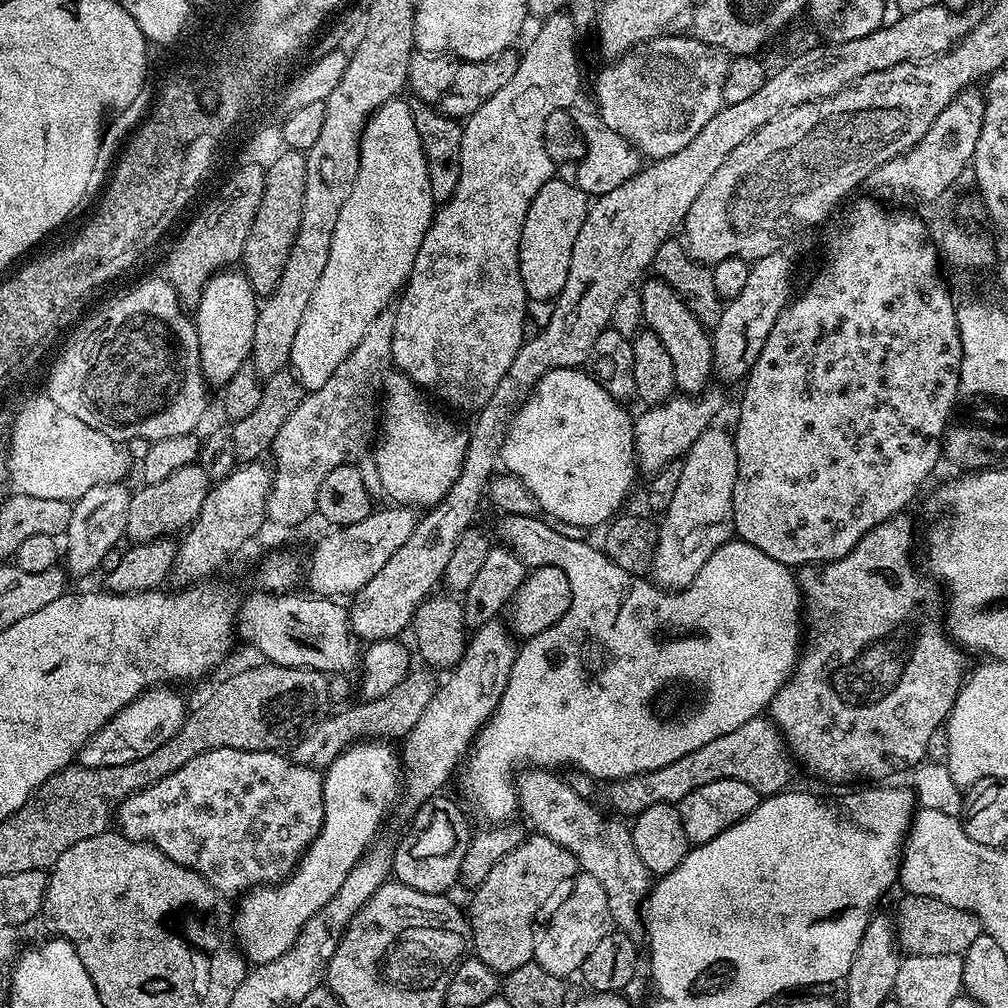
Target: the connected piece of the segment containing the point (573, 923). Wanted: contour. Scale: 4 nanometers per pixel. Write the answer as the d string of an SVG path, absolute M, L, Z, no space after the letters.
M577 875L571 888L572 893L557 906L556 913L539 933L534 957L534 963L542 966L542 970L550 970L550 974L561 978L575 977L590 950L594 950L594 945L602 942L602 938L606 938L606 934L614 928L610 906L606 902L606 890L602 890L598 878Z

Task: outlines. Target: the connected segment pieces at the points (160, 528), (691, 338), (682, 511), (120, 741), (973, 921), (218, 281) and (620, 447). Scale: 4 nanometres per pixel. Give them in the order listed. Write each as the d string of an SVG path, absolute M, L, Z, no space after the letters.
M199 463L174 470L174 474L170 474L170 478L162 478L162 482L140 486L140 489L132 492L130 498L125 537L132 544L150 544L183 533L198 518L202 502L206 502L209 487L208 476Z
M645 279L638 288L642 298L644 323L651 332L658 334L658 338L662 338L662 346L666 346L666 351L670 353L670 362L674 362L674 378L676 379L677 389L684 394L699 394L709 387L710 381L708 379L713 379L714 376L712 338L709 329L704 328L702 322L698 322L698 318L694 318L694 314L690 314L690 306L686 306L683 298L674 294L674 290L670 290L670 286L665 280L648 279Z
M719 426L707 428L682 457L682 478L674 499L659 521L660 537L654 554L651 579L665 590L686 587L706 566L706 558L718 550L727 540L733 539L734 526L734 482L738 478L738 458L732 436Z
M157 686L134 698L106 726L97 730L82 746L78 762L83 768L109 768L110 766L126 766L126 762L134 762L138 758L146 758L162 746L162 742L170 742L174 734L184 724L186 707L184 700L172 686Z
M905 895L903 899L894 911L894 923L896 943L907 955L963 954L968 951L974 938L982 935L980 919L966 910L958 910L938 898Z
M221 270L206 282L194 309L196 333L198 334L198 354L204 379L212 386L223 386L238 374L238 370L249 363L254 342L254 322L258 311L258 297L250 286L248 277L240 270Z
M583 367L579 368L555 368L550 370L543 376L540 381L532 387L532 391L524 397L522 403L512 413L512 420L508 423L507 432L500 443L500 459L499 463L504 464L511 475L517 476L518 479L526 486L526 490L530 490L530 494L534 494L537 509L545 517L551 518L553 521L559 522L561 525L569 524L572 528L596 528L607 525L621 511L620 508L624 504L624 499L632 492L632 483L638 477L638 465L636 462L636 447L634 446L634 434L632 426L633 417L628 417L628 412L621 401L616 400L606 390L602 390L602 386L595 378L590 375Z

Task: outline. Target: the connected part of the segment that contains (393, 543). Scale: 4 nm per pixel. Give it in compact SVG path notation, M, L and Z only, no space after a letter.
M388 506L381 510L373 510L369 516L362 518L362 522L346 524L332 530L329 536L324 536L316 544L316 549L312 552L312 557L306 564L306 584L317 596L327 596L329 598L344 598L349 594L354 594L382 566L386 566L390 554L414 534L414 526L418 519L417 513L408 506Z

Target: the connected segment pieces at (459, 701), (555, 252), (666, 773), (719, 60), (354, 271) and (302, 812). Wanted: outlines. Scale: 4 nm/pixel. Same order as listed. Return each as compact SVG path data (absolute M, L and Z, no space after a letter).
M499 619L486 622L473 631L476 632L473 636L471 633L467 637L462 658L447 673L448 681L437 687L434 698L430 698L430 706L422 710L422 718L418 718L415 726L403 737L402 772L406 777L406 792L408 788L408 796L415 802L437 795L443 789L440 787L451 778L452 771L461 767L476 735L496 711L510 682L518 644L509 625L500 623Z
M568 178L548 180L546 186L534 194L520 239L520 273L529 301L555 301L562 286L566 286L566 274L570 274L570 254L574 254L574 242L578 239L578 230L582 230L589 203L588 193Z
M758 715L738 726L738 730L730 730L730 734L722 734L722 738L706 742L706 746L698 746L694 754L686 754L686 758L670 762L670 766L662 766L653 772L643 772L625 780L611 781L607 785L608 800L618 811L625 812L620 814L634 818L650 806L679 805L686 794L690 794L690 790L698 790L698 786L706 786L706 782L737 780L746 782L746 786L754 786L762 798L774 796L791 785L788 783L792 780L792 764L794 757L788 751L784 735L776 729L771 719Z
M691 34L672 35L656 36L653 40L636 45L624 56L605 63L608 65L596 80L594 108L600 120L606 122L606 126L610 126L614 134L622 134L622 138L633 144L644 158L678 154L678 150L688 145L724 104L722 82L726 82L730 59L728 53L712 44L697 40Z
M404 98L390 99L366 122L360 139L358 178L354 178L350 198L346 198L334 225L326 270L322 270L298 334L294 334L290 368L305 390L322 387L350 350L362 342L370 322L397 299L437 207L430 194L430 174L426 174L411 103Z
M215 748L209 752L198 754L198 758L190 758L190 762L186 762L186 766L178 766L178 770L174 770L174 774L166 774L166 778L154 782L149 788L130 794L120 803L120 807L115 809L114 820L117 825L120 823L118 828L123 835L130 837L131 840L142 840L145 844L154 845L158 850L162 850L162 854L166 854L166 858L174 858L174 862L202 874L202 878L206 878L206 882L210 882L214 891L225 897L236 898L266 884L279 884L280 881L287 880L291 876L292 871L300 862L300 857L314 842L314 838L318 838L318 834L322 830L324 778L317 769L297 764L295 760L279 751L233 752L230 748Z

